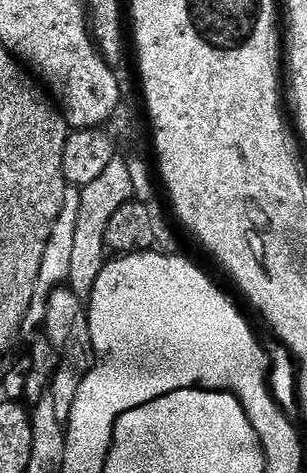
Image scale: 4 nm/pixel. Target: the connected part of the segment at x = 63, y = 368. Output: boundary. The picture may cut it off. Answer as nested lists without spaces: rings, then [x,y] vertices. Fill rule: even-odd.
[[[58,286],[49,295],[47,317],[43,324],[44,338],[56,349],[59,356],[58,371],[53,374],[51,394],[55,401],[55,414],[62,425],[68,424],[71,405],[75,405],[75,393],[79,393],[79,385],[85,380],[85,374],[91,366],[91,348],[93,342],[89,336],[89,312],[86,304],[68,286]]]

